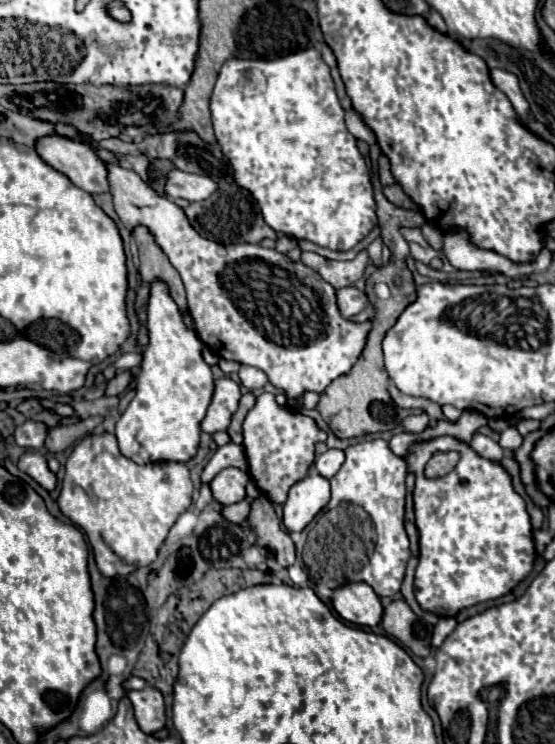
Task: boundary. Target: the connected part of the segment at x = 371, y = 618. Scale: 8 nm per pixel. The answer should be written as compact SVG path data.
M350 583L334 591L336 613L360 627L376 627L382 621L382 603L374 589L366 583Z

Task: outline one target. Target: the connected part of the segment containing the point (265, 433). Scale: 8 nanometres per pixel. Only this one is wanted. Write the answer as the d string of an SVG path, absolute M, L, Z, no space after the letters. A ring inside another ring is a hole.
M262 393L256 399L254 409L250 409L244 421L242 433L250 477L256 481L258 489L276 505L282 505L288 497L290 487L306 477L310 465L314 463L316 441L326 439L326 433L320 431L310 417L290 407L280 407L272 393Z

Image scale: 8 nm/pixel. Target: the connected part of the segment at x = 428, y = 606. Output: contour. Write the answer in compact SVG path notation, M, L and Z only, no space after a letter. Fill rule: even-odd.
M452 437L412 447L406 463L408 471L416 475L414 513L420 531L420 563L414 593L424 611L454 617L466 607L508 595L530 575L536 559L530 517L524 499L512 489L510 475L500 463L482 459L470 445ZM438 451L456 451L460 455L456 467L440 477L440 485L424 475L426 463Z

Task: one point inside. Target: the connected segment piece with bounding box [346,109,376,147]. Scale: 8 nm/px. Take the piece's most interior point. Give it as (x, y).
(356, 126)

